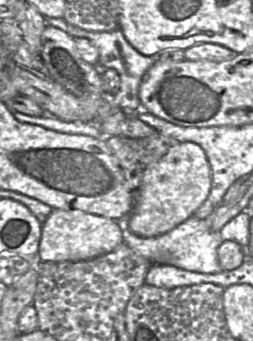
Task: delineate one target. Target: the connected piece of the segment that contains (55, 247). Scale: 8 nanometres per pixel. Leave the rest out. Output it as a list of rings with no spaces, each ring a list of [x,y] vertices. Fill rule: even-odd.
[[[52,209],[41,227],[37,252],[37,260],[40,262],[87,261],[115,250],[124,242],[115,220],[80,210]]]

